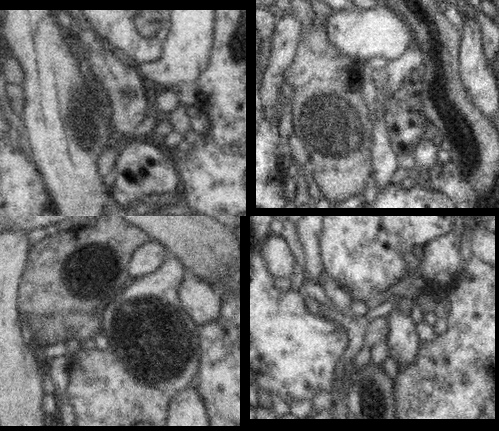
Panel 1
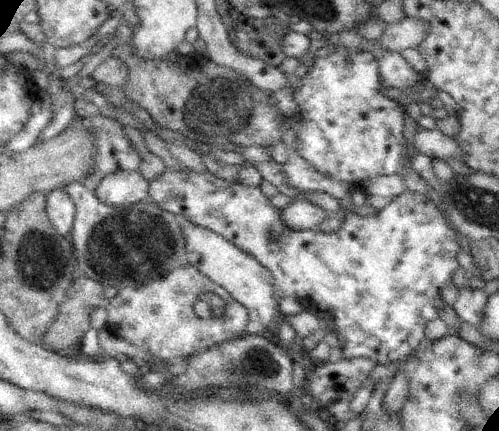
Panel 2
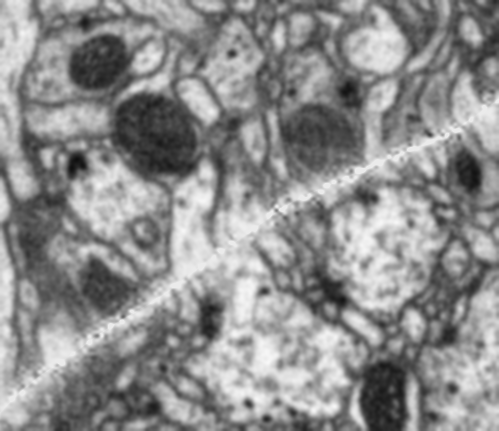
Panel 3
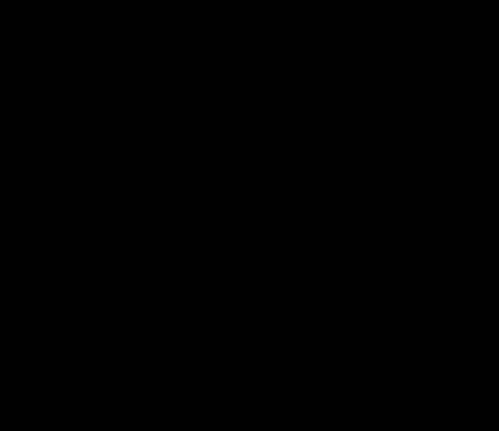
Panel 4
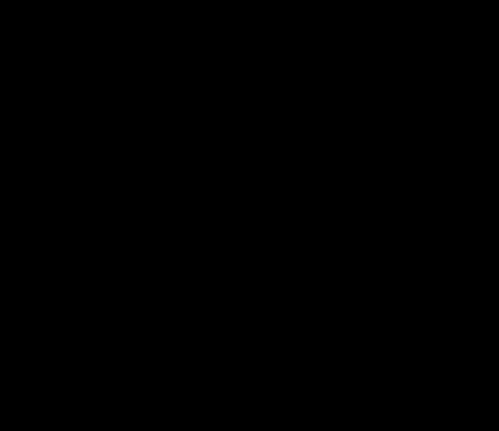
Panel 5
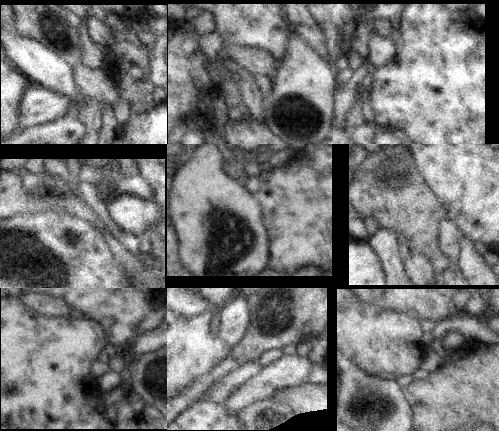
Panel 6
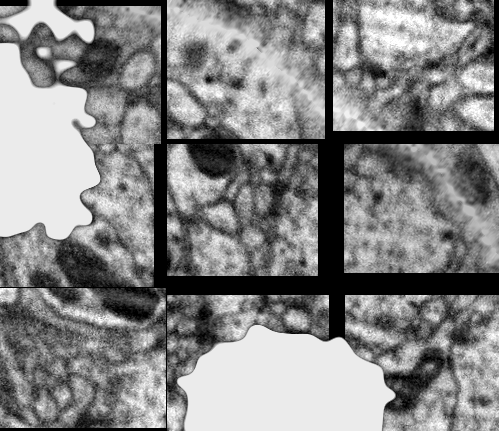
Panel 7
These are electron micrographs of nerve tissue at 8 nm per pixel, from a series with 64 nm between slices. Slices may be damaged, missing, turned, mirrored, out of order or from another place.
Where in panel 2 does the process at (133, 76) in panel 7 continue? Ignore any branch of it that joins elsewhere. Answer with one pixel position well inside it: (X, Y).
(61, 207)

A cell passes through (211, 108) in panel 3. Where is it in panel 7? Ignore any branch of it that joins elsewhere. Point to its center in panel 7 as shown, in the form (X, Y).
(176, 100)

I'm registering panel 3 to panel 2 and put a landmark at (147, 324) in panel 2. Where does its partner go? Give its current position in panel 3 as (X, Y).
(99, 188)

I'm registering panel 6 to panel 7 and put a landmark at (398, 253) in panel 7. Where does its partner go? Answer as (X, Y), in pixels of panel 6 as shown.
(427, 78)

